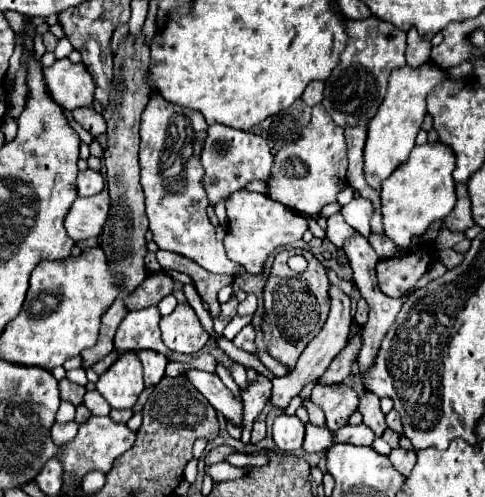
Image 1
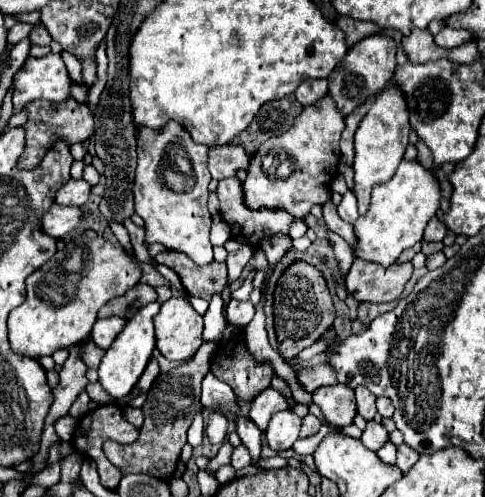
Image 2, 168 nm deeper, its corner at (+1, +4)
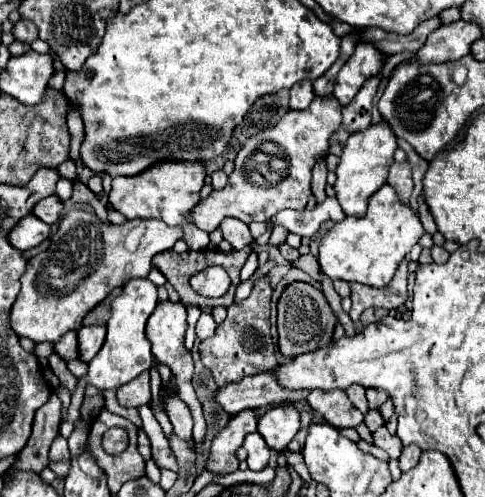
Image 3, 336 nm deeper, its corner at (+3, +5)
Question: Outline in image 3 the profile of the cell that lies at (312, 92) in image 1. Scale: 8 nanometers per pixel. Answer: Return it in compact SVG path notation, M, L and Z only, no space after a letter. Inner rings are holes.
M300 81L290 89L290 109L306 109L314 99L310 81Z

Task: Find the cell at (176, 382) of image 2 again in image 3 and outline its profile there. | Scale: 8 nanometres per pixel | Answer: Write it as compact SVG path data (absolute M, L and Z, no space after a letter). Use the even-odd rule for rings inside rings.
M116 427L110 429L110 431L104 435L104 451L112 453L112 455L118 455L118 453L122 453L126 447L128 447L128 440L124 430Z

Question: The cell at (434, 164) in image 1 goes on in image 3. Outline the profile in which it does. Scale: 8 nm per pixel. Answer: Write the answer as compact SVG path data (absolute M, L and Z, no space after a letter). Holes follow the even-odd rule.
M384 185L368 201L368 211L362 219L346 217L326 231L318 247L318 265L324 275L332 281L342 279L348 283L362 283L370 287L384 287L390 283L400 261L410 253L410 249L424 235L420 219L410 207L404 207L394 187Z

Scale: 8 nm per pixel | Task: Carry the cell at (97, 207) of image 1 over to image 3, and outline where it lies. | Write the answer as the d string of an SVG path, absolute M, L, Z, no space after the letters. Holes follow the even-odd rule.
M28 215L28 217L20 219L20 223L16 223L16 227L12 227L12 231L8 233L8 241L12 243L12 247L16 247L20 251L28 251L28 249L40 245L48 237L48 233L50 233L50 225L42 223L34 215Z

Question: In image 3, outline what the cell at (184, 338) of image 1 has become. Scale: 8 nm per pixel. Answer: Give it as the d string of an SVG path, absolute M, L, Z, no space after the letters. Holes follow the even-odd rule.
M162 301L156 305L154 313L150 315L148 323L146 323L146 337L148 341L152 343L152 355L170 367L172 375L174 375L174 381L176 381L176 393L178 397L188 405L192 417L194 417L194 429L192 429L192 439L196 445L204 443L206 439L206 421L204 421L204 415L202 415L202 405L194 393L194 387L192 387L192 371L194 371L194 363L192 363L192 355L190 351L186 351L184 347L184 335L186 335L186 329L188 329L188 321L186 321L188 313L186 313L186 307L182 303L172 303L172 301Z

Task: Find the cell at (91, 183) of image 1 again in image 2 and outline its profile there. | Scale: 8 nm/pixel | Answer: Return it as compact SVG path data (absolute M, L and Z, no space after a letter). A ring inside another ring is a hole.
M84 178L80 180L68 180L68 184L64 184L58 194L56 194L56 202L58 204L66 204L66 206L82 206L88 198L90 198L90 190L92 186L86 184Z

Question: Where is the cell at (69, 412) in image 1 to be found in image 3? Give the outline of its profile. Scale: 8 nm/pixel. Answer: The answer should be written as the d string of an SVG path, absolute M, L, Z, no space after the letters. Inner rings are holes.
M56 437L56 441L52 443L50 447L50 453L48 453L48 459L54 463L54 461L66 461L70 457L70 449L68 449L68 441L64 437Z

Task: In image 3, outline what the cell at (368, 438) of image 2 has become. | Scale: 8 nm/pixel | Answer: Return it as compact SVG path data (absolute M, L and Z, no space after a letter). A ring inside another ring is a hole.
M384 425L374 433L374 445L380 447L380 449L384 449L384 451L388 451L388 455L390 455L392 459L398 459L400 453L402 453L402 447L404 447L404 445L400 443L400 439L398 439L396 435L390 435Z

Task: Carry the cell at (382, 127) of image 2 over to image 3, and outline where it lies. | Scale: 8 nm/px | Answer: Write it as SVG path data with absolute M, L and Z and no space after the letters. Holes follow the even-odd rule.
M384 121L378 125L370 125L362 133L350 135L350 139L340 155L340 161L336 167L336 183L334 183L336 199L338 199L340 207L344 207L346 217L364 217L370 195L374 195L374 191L386 183L388 169L394 163L392 155L394 155L396 147L398 147L396 135Z

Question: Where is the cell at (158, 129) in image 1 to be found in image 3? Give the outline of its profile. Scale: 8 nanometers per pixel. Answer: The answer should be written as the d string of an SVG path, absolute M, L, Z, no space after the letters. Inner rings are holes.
M160 163L136 177L116 177L108 195L110 205L126 219L160 219L166 225L180 225L186 229L186 243L192 251L208 247L208 233L190 225L184 215L200 201L200 189L204 185L204 163Z

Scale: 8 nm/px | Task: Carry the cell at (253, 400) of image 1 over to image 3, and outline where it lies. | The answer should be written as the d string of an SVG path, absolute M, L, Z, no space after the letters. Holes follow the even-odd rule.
M264 275L254 281L252 293L248 299L232 303L228 307L226 319L216 327L214 335L204 339L198 345L200 359L204 367L212 371L212 377L218 387L240 381L246 375L256 375L264 373L268 369L276 367L276 355L274 355L274 345L272 345L272 335L270 335L270 297L272 297L272 285L270 277Z

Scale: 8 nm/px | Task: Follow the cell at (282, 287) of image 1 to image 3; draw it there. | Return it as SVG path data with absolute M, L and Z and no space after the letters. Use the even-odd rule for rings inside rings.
M292 283L284 289L280 301L278 301L278 333L280 333L280 353L284 357L296 357L302 353L316 351L320 347L326 347L332 341L332 333L338 319L334 311L330 309L326 297L322 291L308 283Z

